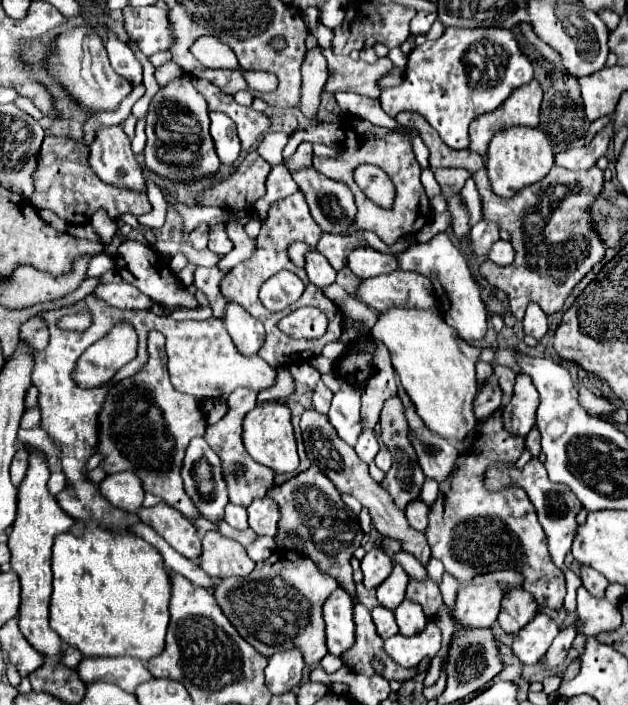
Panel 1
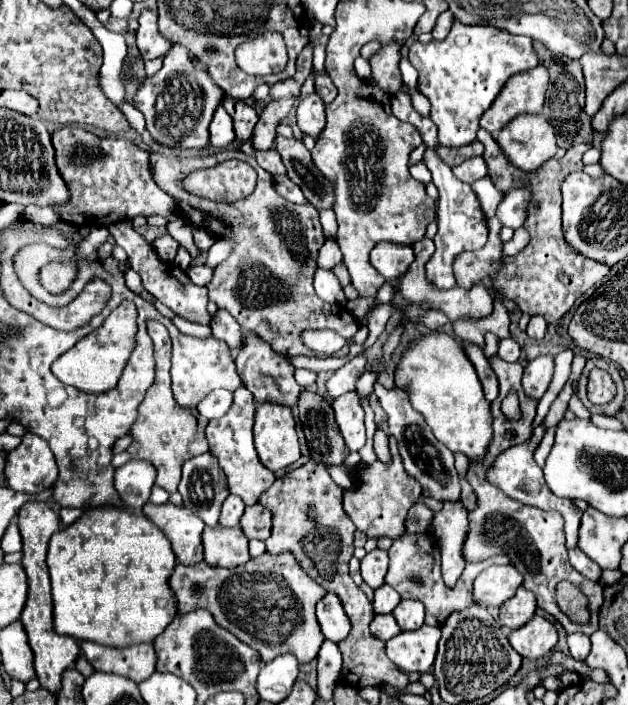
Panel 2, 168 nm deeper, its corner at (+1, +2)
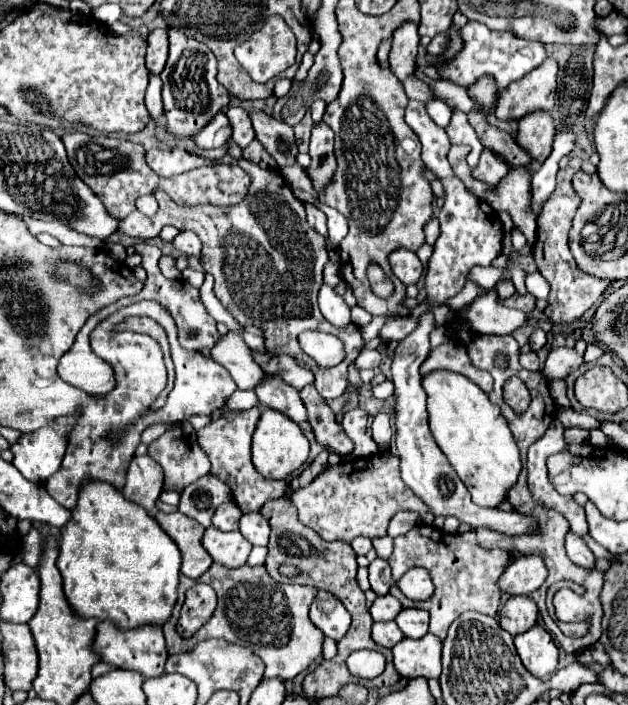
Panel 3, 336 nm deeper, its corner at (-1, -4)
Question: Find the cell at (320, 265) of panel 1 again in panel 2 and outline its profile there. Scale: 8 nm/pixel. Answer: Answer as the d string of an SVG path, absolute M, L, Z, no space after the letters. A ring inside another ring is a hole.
M318 269L316 277L314 277L314 287L316 287L316 293L322 301L346 305L346 297L344 297L344 291L340 287L340 281L336 279L336 275L332 271Z

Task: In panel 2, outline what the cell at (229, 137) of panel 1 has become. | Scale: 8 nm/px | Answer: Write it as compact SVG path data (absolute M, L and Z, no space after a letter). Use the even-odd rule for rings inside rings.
M222 105L216 109L208 131L210 131L210 145L214 145L214 147L222 149L222 147L228 147L234 141L232 117L226 113L226 109Z

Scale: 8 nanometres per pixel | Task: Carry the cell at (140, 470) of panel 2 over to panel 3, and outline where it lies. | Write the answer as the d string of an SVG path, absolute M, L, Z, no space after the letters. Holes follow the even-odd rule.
M142 455L130 463L122 493L102 481L92 481L82 487L78 505L72 511L72 519L62 531L60 555L56 561L56 567L64 583L64 595L78 619L110 621L122 631L138 629L144 625L162 627L170 619L178 599L176 589L180 575L180 551L176 543L162 531L156 519L150 517L148 513L154 509L162 493L162 485L164 485L162 467L148 455Z

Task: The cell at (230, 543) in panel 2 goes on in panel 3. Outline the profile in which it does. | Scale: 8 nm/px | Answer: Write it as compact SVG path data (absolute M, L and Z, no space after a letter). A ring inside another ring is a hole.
M216 527L206 529L202 537L202 545L214 563L222 563L224 567L230 567L230 569L246 565L248 555L252 551L252 545L246 543L246 539L242 539L240 531L224 533L224 531L218 531Z

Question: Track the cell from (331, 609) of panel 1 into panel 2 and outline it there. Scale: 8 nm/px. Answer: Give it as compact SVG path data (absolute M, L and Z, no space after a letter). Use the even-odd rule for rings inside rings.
M326 593L316 603L316 617L326 639L338 643L350 633L350 619L344 613L340 599L334 593Z

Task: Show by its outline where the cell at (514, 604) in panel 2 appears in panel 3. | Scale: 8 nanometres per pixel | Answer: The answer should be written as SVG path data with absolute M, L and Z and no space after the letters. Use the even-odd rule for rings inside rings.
M510 597L504 603L498 621L502 629L506 629L510 635L518 635L534 627L536 617L538 617L538 607L532 603L530 597Z

